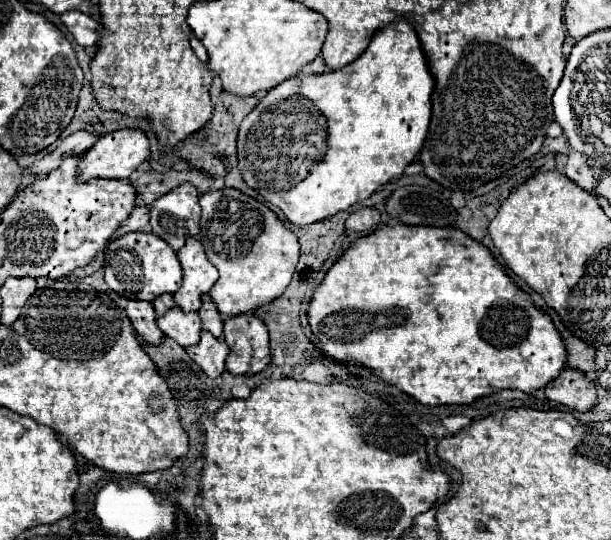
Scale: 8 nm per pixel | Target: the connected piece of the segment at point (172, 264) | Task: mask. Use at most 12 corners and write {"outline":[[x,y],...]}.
{"outline":[[153,233],[105,251],[105,283],[153,301],[181,287],[177,253]]}

